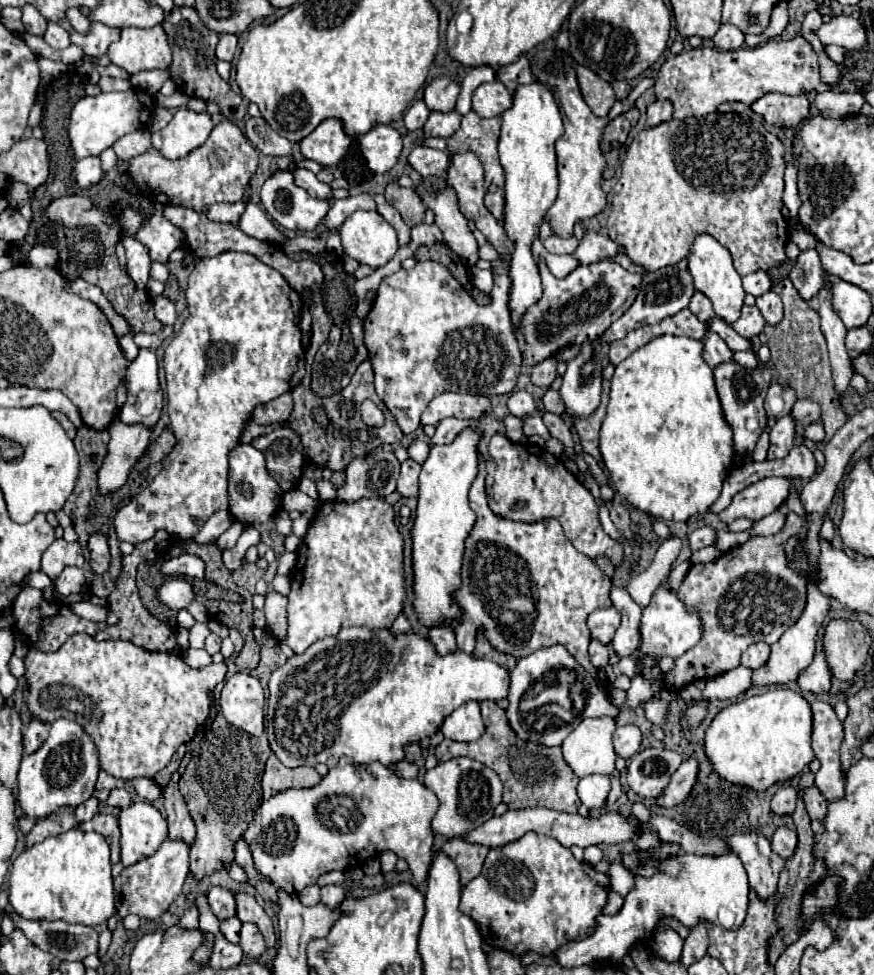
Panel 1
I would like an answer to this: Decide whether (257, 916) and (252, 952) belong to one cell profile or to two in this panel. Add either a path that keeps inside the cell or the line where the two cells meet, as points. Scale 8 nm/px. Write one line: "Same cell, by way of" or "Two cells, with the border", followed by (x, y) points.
Two cells, with the border (242, 923), (252, 922), (253, 924), (256, 924), (259, 927), (259, 930), (263, 933), (269, 951)

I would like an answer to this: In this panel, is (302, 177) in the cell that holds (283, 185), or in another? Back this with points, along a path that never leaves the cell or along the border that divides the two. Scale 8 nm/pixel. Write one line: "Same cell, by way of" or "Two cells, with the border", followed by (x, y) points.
Two cells, with the border (292, 171), (294, 183), (297, 186), (303, 187), (311, 196), (314, 196), (315, 198), (331, 200)

